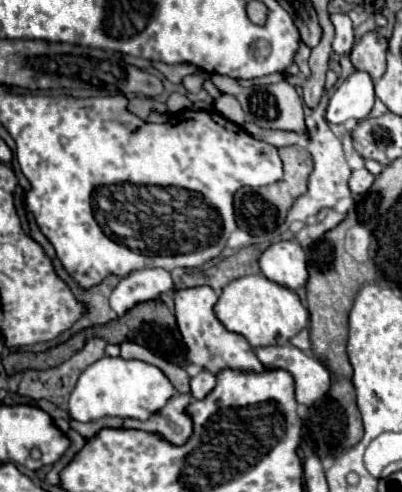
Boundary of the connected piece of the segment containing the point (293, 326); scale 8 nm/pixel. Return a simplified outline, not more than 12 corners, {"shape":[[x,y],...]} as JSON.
{"shape":[[261,274],[223,288],[215,316],[251,348],[309,324],[293,290]]}

